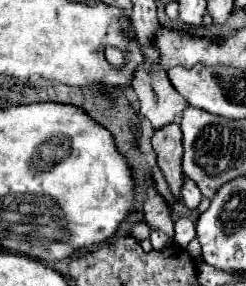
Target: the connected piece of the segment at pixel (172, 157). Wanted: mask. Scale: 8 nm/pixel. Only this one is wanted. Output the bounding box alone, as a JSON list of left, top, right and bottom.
[152,124,182,196]

